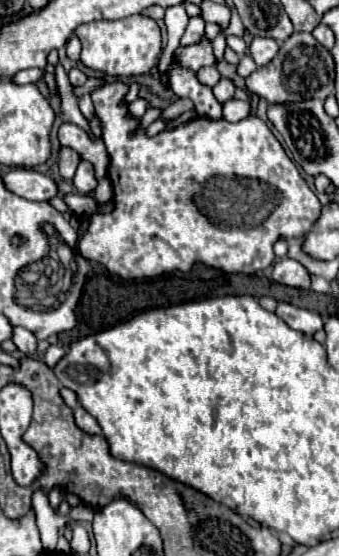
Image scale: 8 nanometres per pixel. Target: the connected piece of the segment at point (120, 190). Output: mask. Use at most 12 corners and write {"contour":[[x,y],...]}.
{"contour":[[92,93],[114,211],[78,251],[122,279],[252,275],[318,197],[266,123],[148,137]]}

